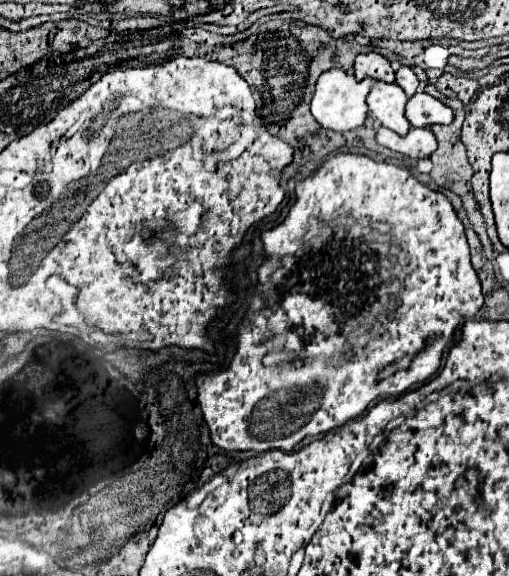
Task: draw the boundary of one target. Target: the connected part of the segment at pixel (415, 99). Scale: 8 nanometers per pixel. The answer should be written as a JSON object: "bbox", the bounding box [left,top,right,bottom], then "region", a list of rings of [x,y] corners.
{"bbox":[405,93,453,127],"region":[[[427,93],[413,95],[407,103],[405,115],[413,127],[429,127],[433,123],[449,125],[453,121],[453,111]]]}

